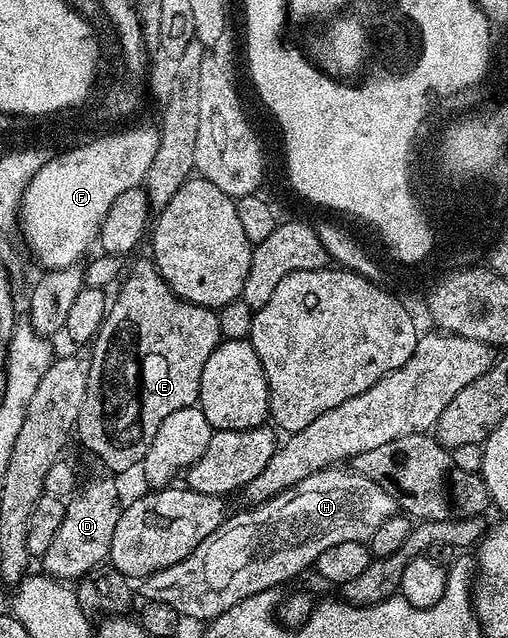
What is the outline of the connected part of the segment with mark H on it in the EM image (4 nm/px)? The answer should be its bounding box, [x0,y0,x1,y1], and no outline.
[142,465,397,621]

